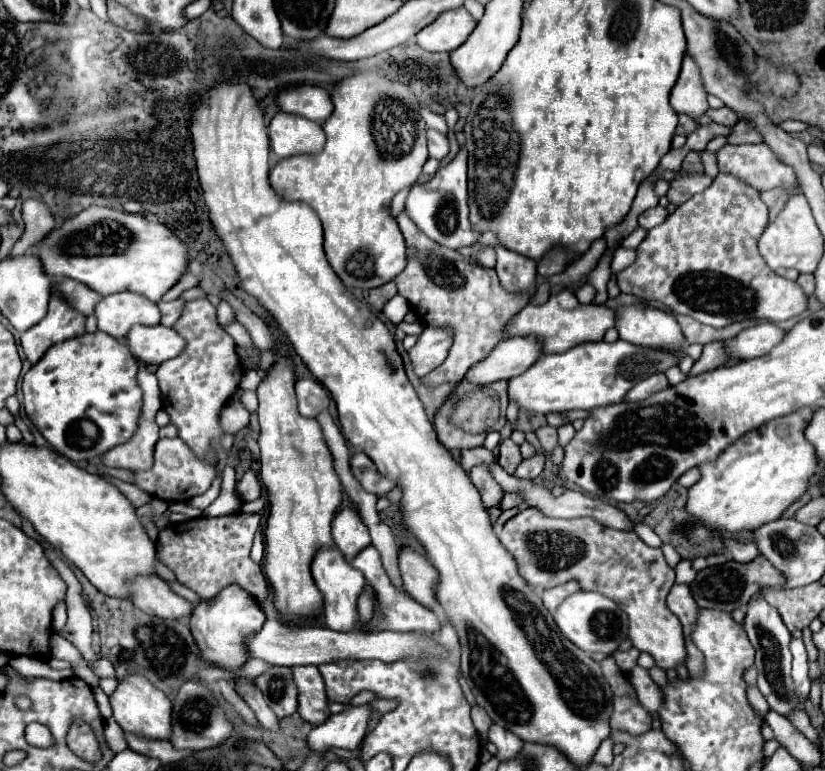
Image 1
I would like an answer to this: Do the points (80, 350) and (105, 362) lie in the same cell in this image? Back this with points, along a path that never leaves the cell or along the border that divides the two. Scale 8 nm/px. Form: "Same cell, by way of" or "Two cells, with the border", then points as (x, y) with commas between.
Same cell, by way of (107, 360)

